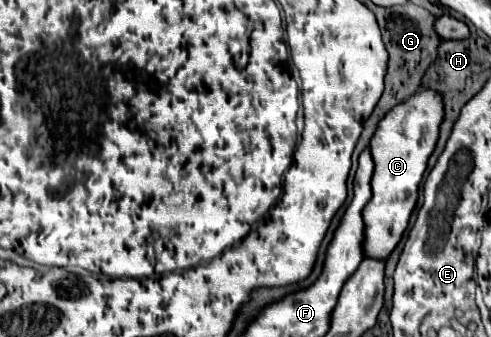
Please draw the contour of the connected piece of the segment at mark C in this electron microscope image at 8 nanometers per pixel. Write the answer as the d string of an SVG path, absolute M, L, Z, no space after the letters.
M434 90L416 92L410 100L394 106L378 124L378 130L370 142L370 154L374 160L372 200L362 210L364 218L364 258L386 260L400 242L410 214L418 200L418 184L426 170L426 162L436 146L440 122L444 118L442 96Z

